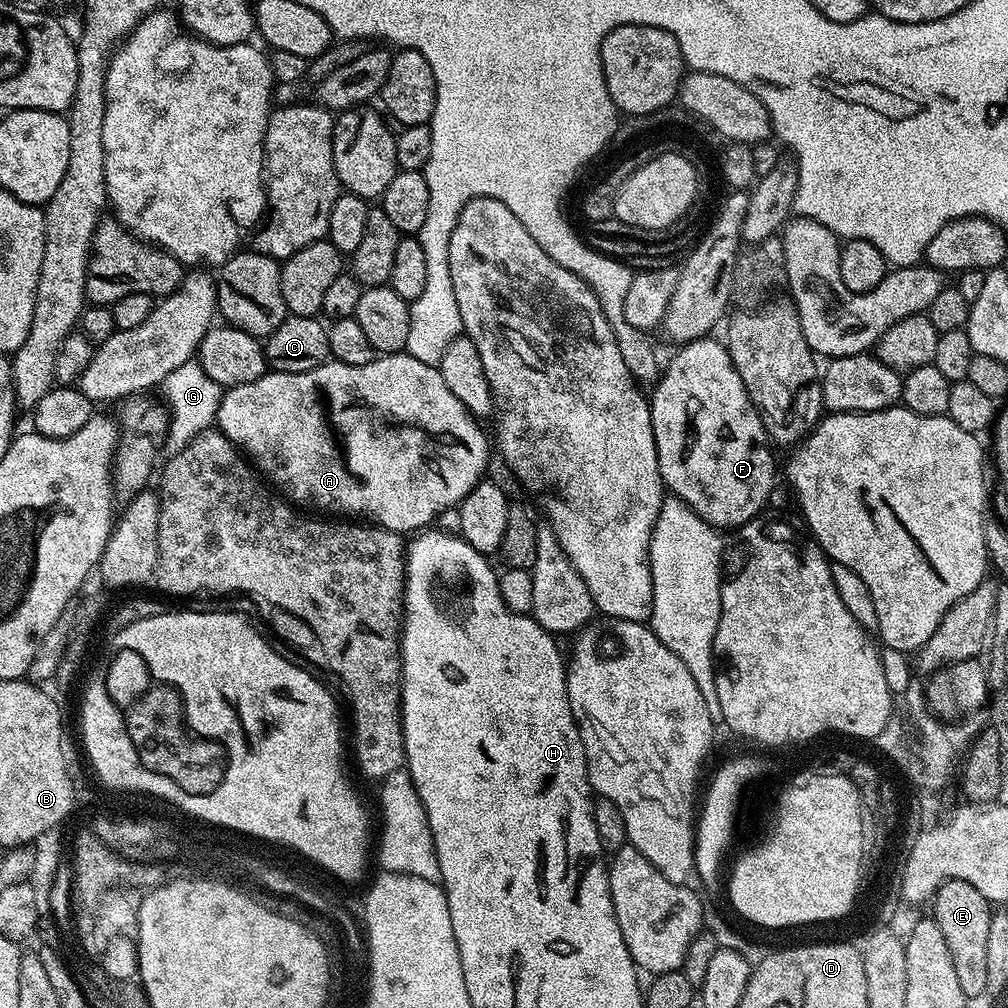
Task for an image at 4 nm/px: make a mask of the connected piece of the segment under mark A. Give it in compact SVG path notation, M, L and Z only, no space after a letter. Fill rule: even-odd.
M407 351L377 355L376 359L370 361L366 366L350 366L329 359L327 364L318 366L309 372L265 371L264 375L254 382L234 386L221 395L214 424L219 431L224 433L225 438L231 444L236 445L241 453L263 473L267 483L285 501L301 509L313 508L316 511L313 513L316 514L337 512L340 515L337 517L359 518L361 521L371 522L373 525L401 534L412 534L417 530L427 529L431 525L428 523L439 512L444 512L447 508L455 509L464 496L470 494L472 487L480 483L485 475L484 467L488 464L488 442L479 426L476 425L479 424L477 417L473 416L467 406L458 398L454 398L454 394L450 394L450 386L446 386L439 367L426 362L418 362L418 358L409 356Z

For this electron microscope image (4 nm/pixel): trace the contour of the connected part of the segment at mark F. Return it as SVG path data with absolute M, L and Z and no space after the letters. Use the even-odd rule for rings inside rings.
M712 339L679 345L672 361L665 368L663 365L650 392L654 442L665 489L673 497L684 500L713 528L735 530L763 513L760 511L776 484L776 460L772 457L773 445L764 428L764 417L746 394L746 386L742 386L742 378L734 370L727 347Z

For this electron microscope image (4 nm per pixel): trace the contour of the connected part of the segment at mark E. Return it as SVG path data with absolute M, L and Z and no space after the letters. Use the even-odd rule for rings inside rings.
M948 880L941 883L934 899L931 901L931 919L935 920L938 930L942 930L942 938L946 938L946 950L950 950L950 958L954 962L954 974L958 974L958 982L962 982L964 995L969 998L985 995L986 982L986 937L990 931L990 918L993 905L970 882L965 880Z

